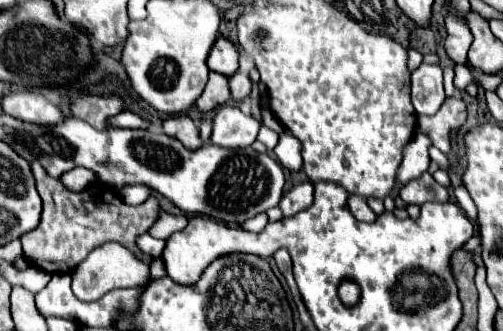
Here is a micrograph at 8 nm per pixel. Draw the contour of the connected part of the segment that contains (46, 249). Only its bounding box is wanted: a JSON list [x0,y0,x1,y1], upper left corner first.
[20,164,160,273]

